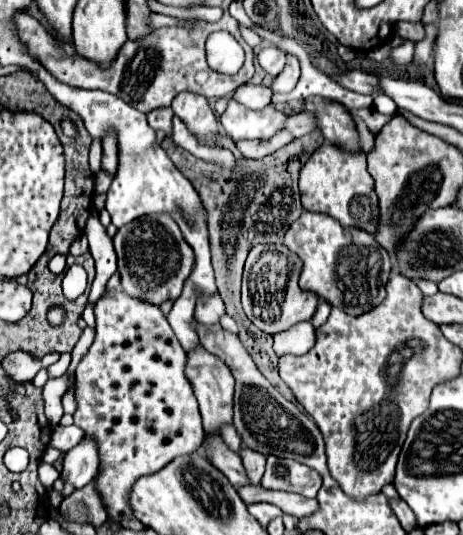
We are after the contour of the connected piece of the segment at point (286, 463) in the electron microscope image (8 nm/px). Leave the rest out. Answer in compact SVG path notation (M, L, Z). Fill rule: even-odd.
M267 456L267 470L261 484L269 490L295 492L307 498L315 498L321 486L321 478L305 464L279 456Z

